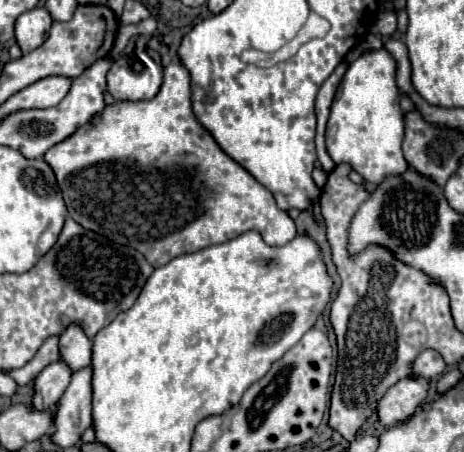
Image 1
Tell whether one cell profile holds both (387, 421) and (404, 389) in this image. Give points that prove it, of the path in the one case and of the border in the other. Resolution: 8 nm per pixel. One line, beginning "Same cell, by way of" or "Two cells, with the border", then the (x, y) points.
Same cell, by way of (387, 412)

